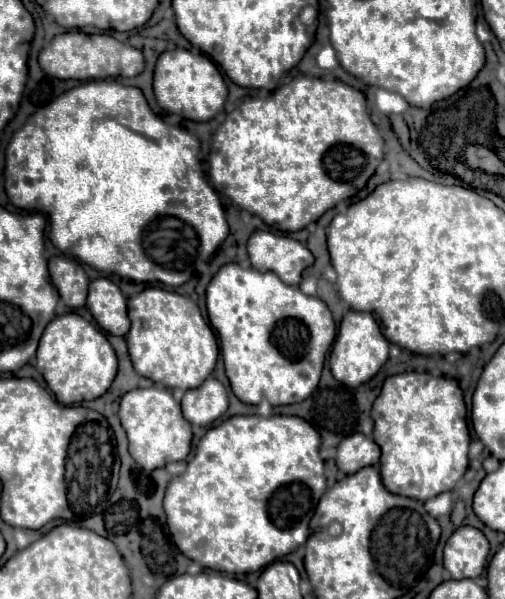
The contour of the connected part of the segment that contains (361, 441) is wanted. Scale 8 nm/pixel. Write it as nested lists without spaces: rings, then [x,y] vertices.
[[[352,434],[346,436],[338,444],[338,454],[336,454],[336,466],[344,474],[356,474],[364,466],[374,466],[380,460],[380,446],[364,436],[364,434]]]

